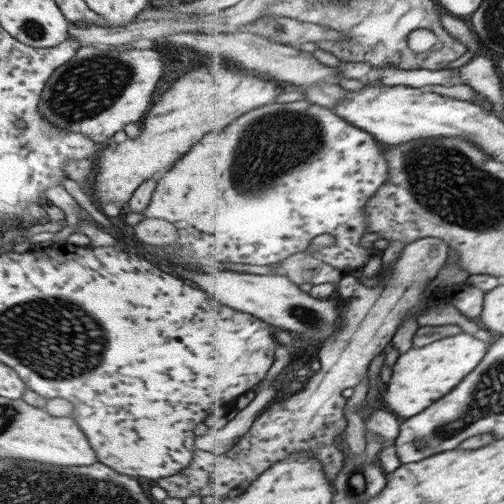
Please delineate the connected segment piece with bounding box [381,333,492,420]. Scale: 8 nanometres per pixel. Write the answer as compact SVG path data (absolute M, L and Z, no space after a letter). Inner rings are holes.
M470 333L452 334L452 338L439 339L430 346L414 348L404 353L395 364L386 395L381 397L382 406L404 420L422 414L434 402L442 400L458 384L462 384L464 378L474 373L482 364L491 345Z

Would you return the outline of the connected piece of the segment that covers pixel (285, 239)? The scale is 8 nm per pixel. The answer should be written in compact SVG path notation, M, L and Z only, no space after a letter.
M308 99L295 101L291 103L272 103L270 105L261 106L256 112L248 112L244 114L244 118L240 118L240 122L234 122L232 126L228 126L228 130L224 130L224 134L220 132L212 132L206 134L200 142L196 142L196 146L192 146L184 156L181 156L170 168L162 173L160 180L157 182L156 188L151 196L151 201L143 210L144 216L148 218L161 218L167 220L178 229L178 238L176 243L180 244L180 258L184 258L184 262L188 262L188 266L196 266L196 270L228 270L228 271L244 271L252 270L252 266L268 266L276 264L276 262L284 262L286 258L298 254L305 253L310 250L314 238L322 236L322 234L330 234L337 240L336 244L330 247L324 247L324 250L318 249L312 253L316 258L326 261L332 266L339 269L350 270L354 273L356 270L366 266L375 249L364 248L362 246L362 238L370 233L370 208L366 208L370 204L372 196L376 196L376 192L388 184L390 180L390 164L384 156L384 150L380 150L379 139L375 134L354 126L345 118L342 118L335 109L314 104Z

